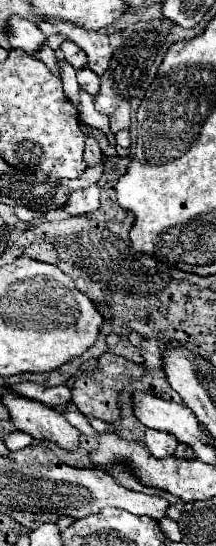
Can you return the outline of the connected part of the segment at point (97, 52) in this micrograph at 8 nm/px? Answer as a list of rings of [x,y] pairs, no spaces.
[[[49,21],[53,23],[53,27],[65,35],[69,41],[73,41],[75,45],[79,45],[89,63],[87,67],[91,71],[95,71],[97,75],[103,75],[107,71],[109,59],[113,55],[113,47],[109,43],[109,35],[101,33],[101,31],[89,31],[89,29],[81,29],[79,25],[69,25],[67,21]]]

